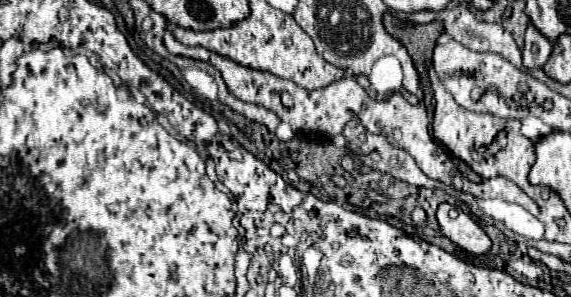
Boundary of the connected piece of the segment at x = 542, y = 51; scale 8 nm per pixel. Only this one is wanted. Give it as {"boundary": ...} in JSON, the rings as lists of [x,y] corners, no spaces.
{"boundary":[[[527,26],[525,32],[525,48],[523,48],[523,66],[527,70],[533,68],[543,68],[543,64],[547,62],[551,54],[551,42],[533,26]]]}

